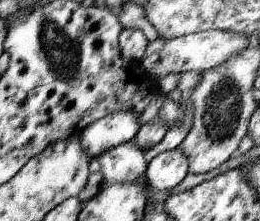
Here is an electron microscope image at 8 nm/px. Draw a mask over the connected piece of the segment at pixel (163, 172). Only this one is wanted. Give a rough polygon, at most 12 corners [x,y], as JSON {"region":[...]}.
{"region":[[175,148],[148,163],[149,188],[171,191],[185,179],[187,157]]}

